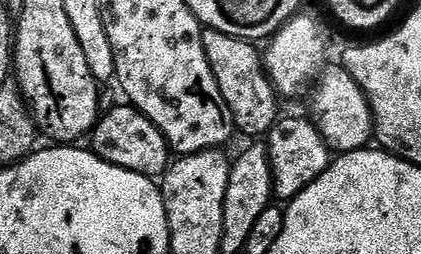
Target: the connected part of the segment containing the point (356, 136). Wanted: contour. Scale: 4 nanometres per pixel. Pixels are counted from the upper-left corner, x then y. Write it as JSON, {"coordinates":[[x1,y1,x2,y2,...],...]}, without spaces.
{"coordinates":[[330,64,315,82,315,88,311,93,311,98,313,97,311,120,319,135,323,135,330,150,340,155,366,148,374,140,375,130,373,112,359,83,355,83,355,79,345,69,344,64,332,65]]}

